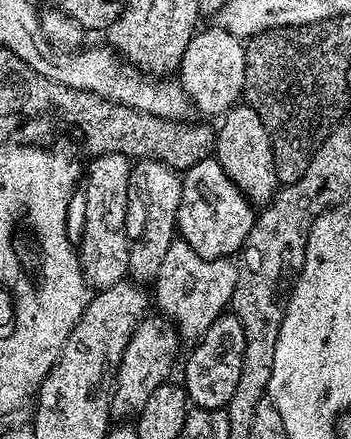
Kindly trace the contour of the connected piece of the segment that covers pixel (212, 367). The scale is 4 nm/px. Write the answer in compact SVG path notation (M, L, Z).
M230 311L223 312L213 319L213 323L209 323L209 331L205 331L205 335L194 342L192 349L195 350L188 355L181 378L188 402L197 409L226 410L229 399L233 399L233 391L237 391L241 363L245 359L245 327L241 327L241 319L237 319Z

